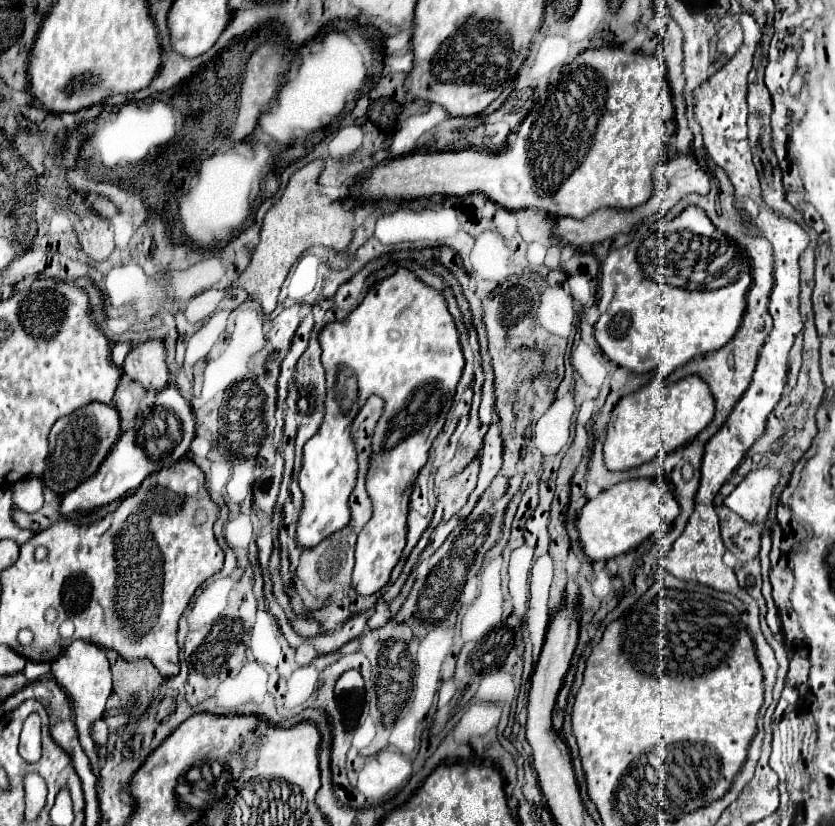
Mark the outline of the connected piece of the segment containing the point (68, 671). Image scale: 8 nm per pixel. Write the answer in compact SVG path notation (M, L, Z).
M75 640L69 644L69 648L51 662L51 672L55 676L55 680L59 682L59 686L67 692L71 704L73 704L73 716L75 716L75 724L77 724L77 732L79 732L79 742L85 750L85 754L91 760L91 768L93 774L97 776L97 784L101 786L101 774L99 774L99 758L97 758L97 750L95 750L95 742L89 734L91 724L103 716L105 712L105 702L111 696L111 668L109 668L109 660L105 656L103 650L99 650L95 644L85 642L85 640Z

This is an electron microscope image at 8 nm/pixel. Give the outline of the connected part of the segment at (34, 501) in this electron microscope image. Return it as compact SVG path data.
M37 476L21 478L13 484L13 504L25 512L37 512L43 506L43 482Z

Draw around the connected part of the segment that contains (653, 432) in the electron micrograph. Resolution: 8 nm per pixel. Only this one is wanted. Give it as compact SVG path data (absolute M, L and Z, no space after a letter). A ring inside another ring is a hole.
M697 376L664 387L664 381L654 377L641 390L623 396L611 410L607 438L603 444L605 466L611 472L637 468L657 456L675 452L685 442L693 440L713 420L713 396L709 386Z

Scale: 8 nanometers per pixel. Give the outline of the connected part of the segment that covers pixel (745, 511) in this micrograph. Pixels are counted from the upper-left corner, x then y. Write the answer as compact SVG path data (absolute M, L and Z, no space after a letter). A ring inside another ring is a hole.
M773 466L751 470L745 480L723 500L727 508L749 522L765 522L771 506L771 496L779 484L781 472Z

